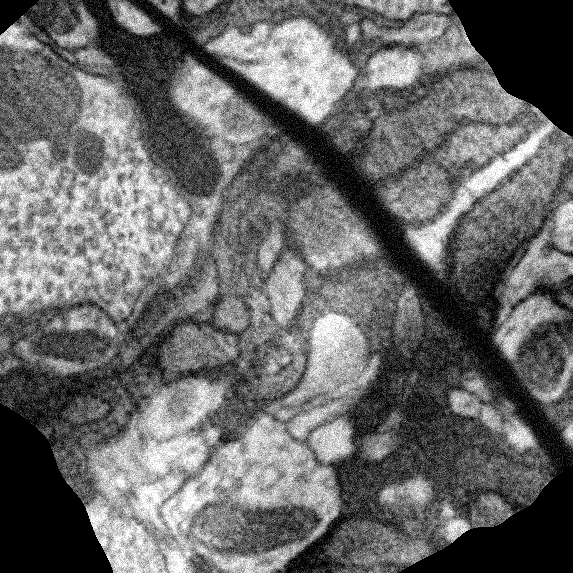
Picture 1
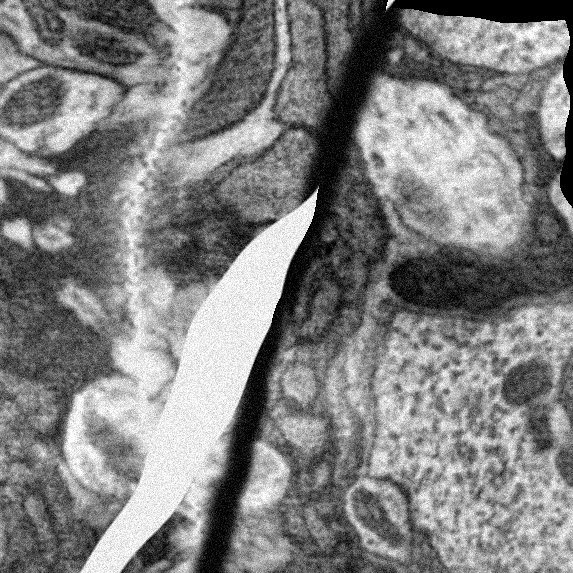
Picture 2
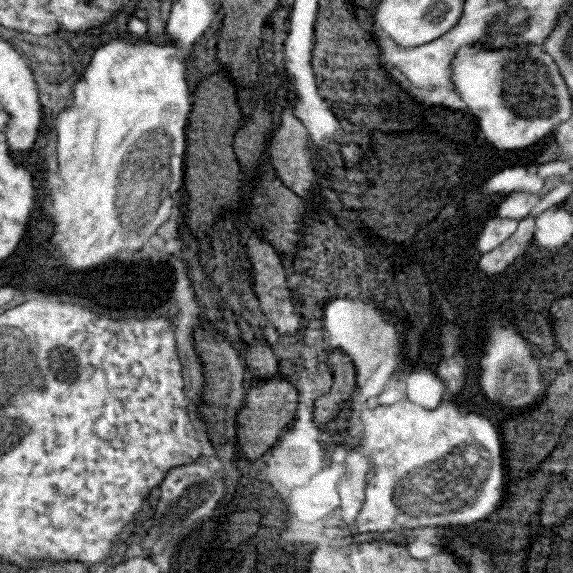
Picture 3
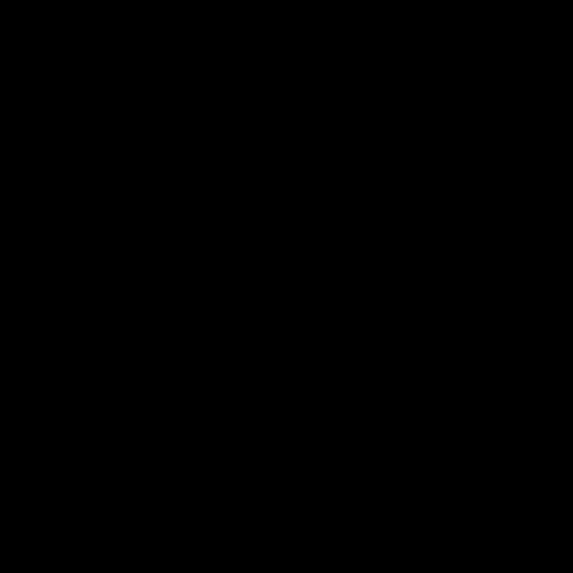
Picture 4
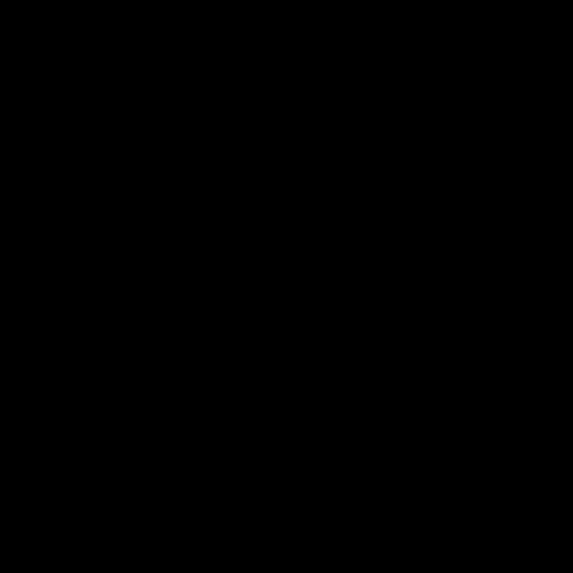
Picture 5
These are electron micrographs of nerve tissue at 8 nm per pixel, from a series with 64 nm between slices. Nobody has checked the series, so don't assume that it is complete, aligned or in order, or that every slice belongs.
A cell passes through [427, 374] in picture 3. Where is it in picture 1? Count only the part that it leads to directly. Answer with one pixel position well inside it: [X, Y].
[333, 440]

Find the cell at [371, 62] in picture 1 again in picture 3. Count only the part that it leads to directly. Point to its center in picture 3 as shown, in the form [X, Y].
[190, 16]

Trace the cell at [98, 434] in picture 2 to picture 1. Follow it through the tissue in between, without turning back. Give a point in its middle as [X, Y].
[250, 501]

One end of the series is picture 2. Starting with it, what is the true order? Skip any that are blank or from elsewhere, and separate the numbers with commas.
2, 1, 3

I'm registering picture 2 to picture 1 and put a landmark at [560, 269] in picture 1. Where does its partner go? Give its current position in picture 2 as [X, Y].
[162, 56]

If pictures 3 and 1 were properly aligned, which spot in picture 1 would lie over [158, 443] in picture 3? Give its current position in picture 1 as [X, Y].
[102, 277]

